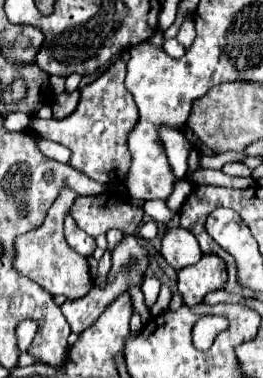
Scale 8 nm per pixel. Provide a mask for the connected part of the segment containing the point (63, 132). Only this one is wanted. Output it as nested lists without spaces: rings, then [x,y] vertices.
[[[117,59],[97,81],[81,89],[81,99],[77,109],[61,121],[45,121],[39,117],[31,119],[31,129],[41,137],[57,141],[71,149],[71,167],[83,171],[87,177],[101,185],[113,183],[123,187],[127,171],[131,167],[131,151],[127,151],[127,135],[131,127],[139,123],[139,109],[131,93],[123,85],[125,81],[125,61]]]

